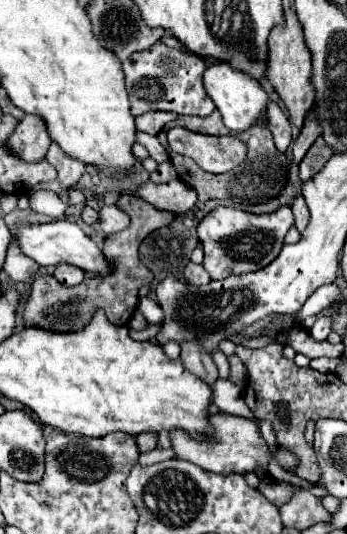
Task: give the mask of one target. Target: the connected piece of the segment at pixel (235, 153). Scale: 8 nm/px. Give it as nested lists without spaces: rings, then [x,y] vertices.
[[[173,127],[167,135],[175,153],[191,157],[203,171],[227,173],[245,161],[247,147],[237,137],[211,137],[191,133],[185,127]]]

